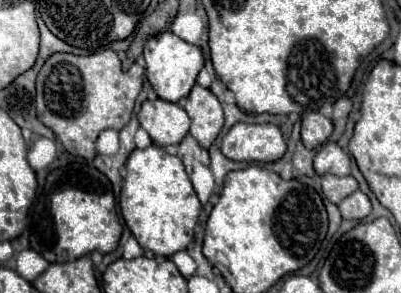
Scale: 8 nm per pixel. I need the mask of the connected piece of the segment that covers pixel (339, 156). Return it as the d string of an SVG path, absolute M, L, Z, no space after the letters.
M325 143L319 147L315 155L315 173L331 173L331 175L349 175L351 173L351 161L349 155L337 145L337 143Z

